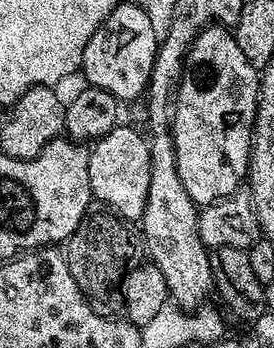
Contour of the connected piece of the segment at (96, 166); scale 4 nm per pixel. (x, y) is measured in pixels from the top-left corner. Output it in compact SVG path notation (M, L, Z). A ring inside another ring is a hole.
M112 127L102 139L92 144L89 156L89 184L93 199L104 205L114 215L126 221L140 220L147 205L147 193L151 189L151 149L149 140L133 127Z

